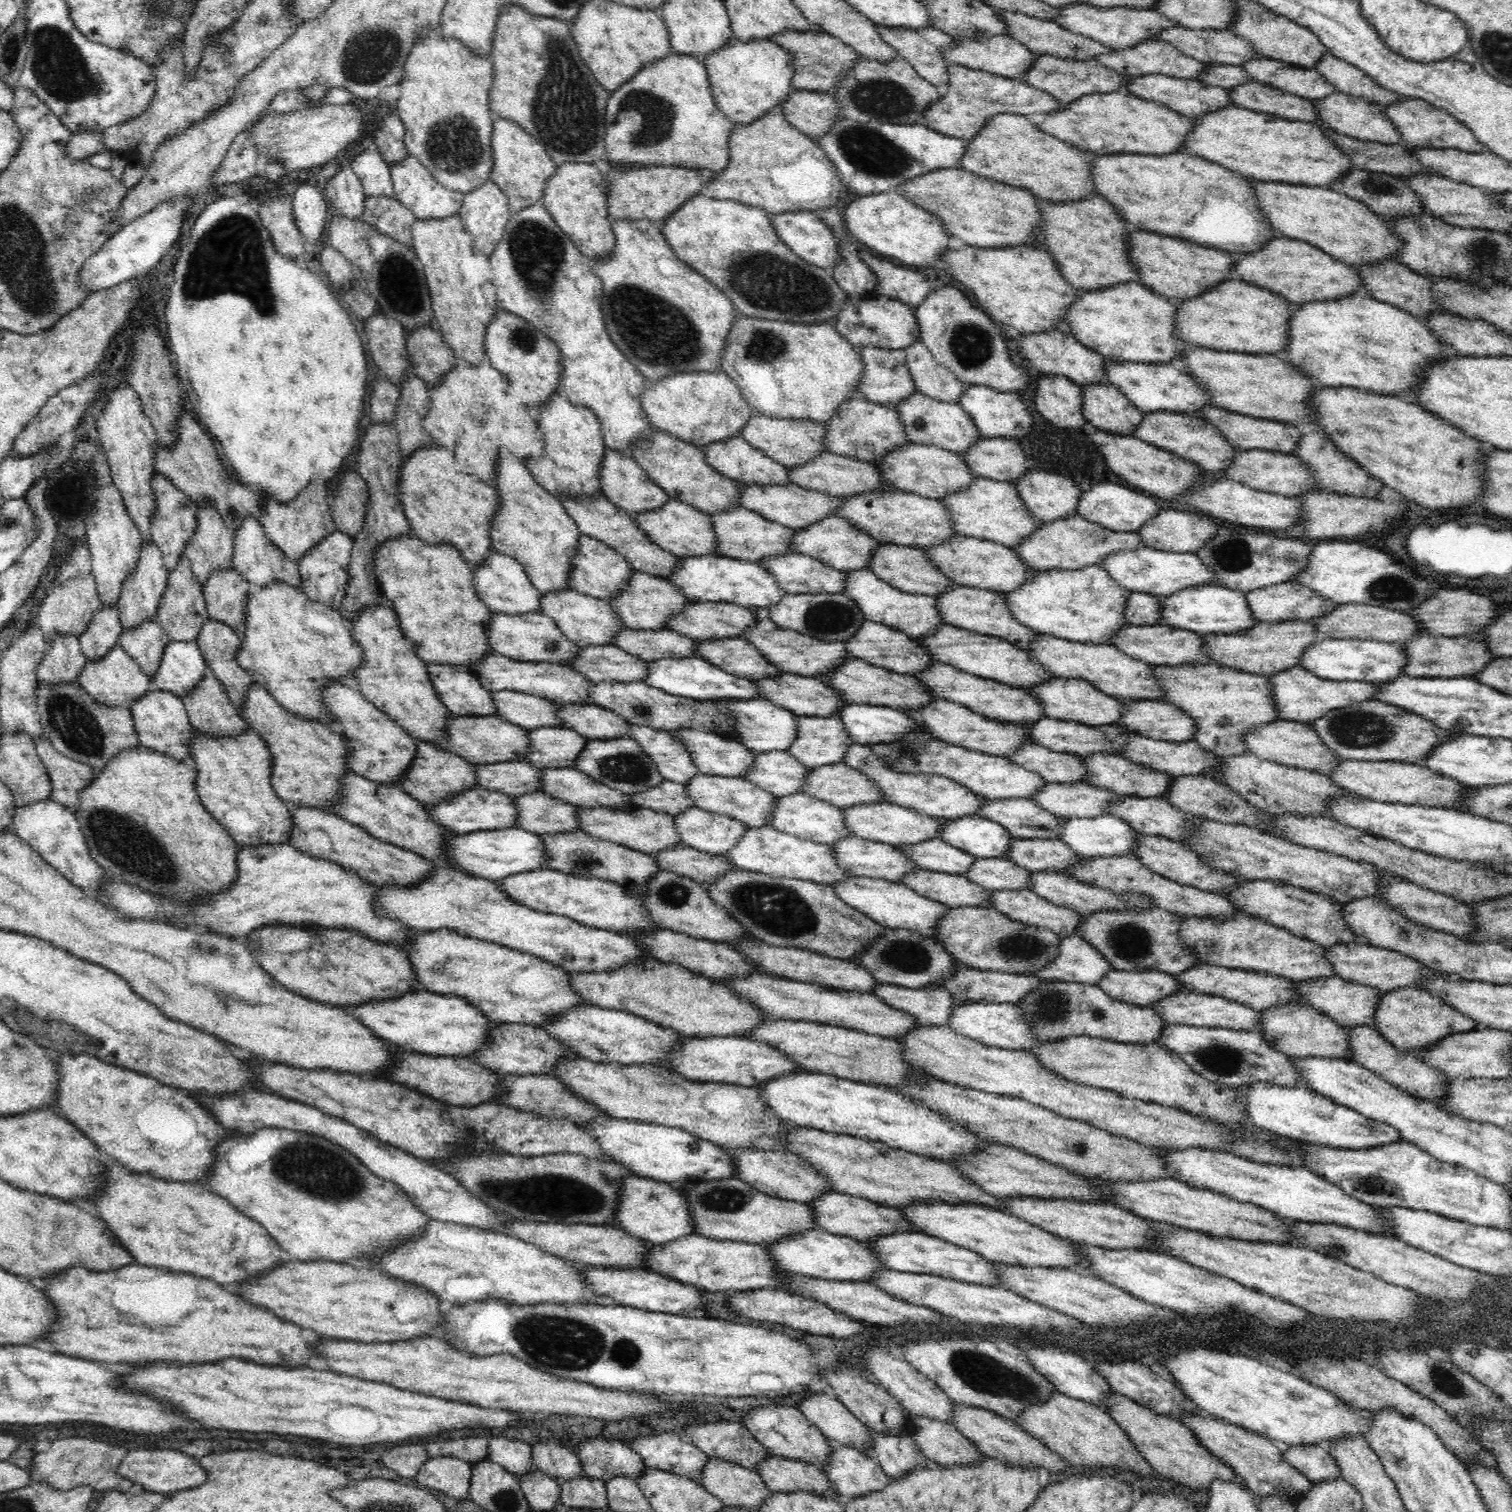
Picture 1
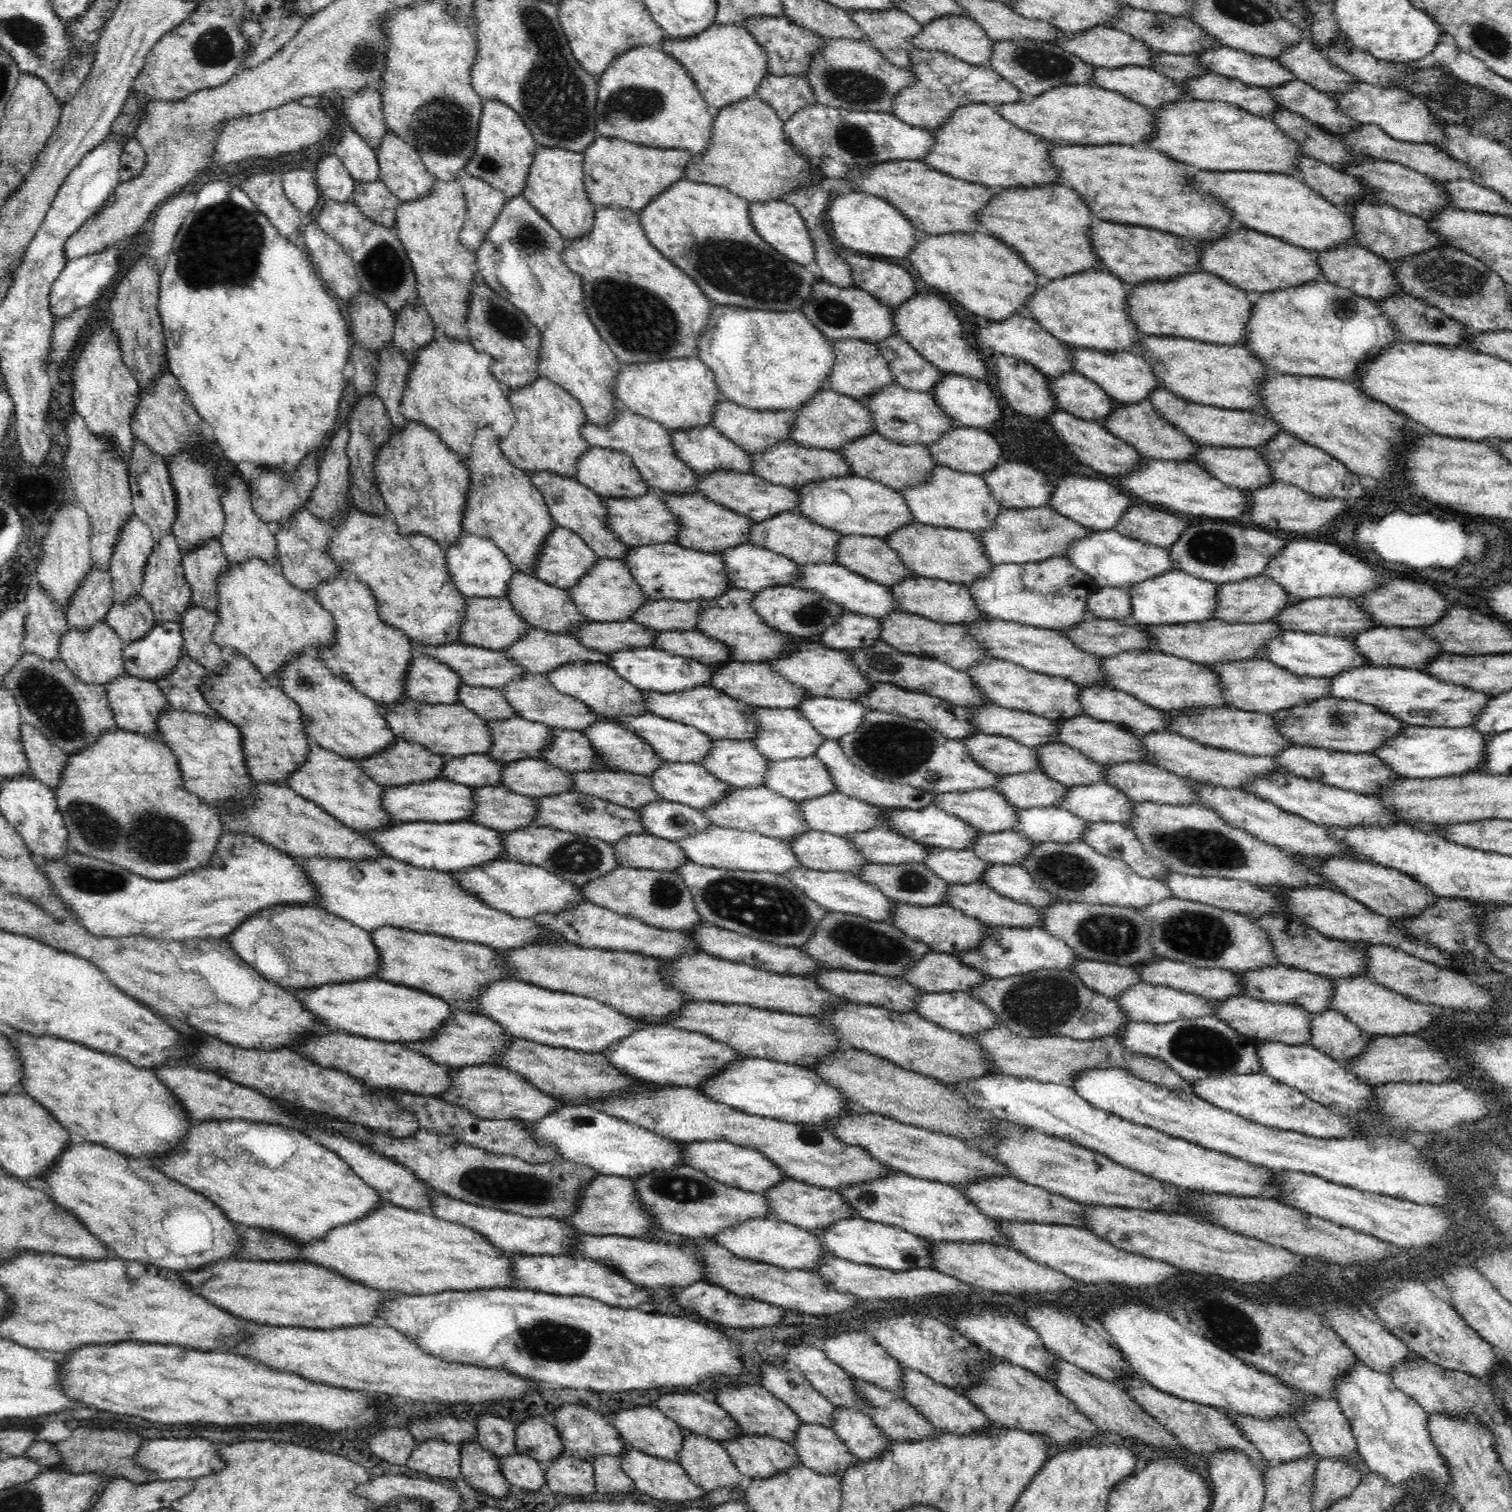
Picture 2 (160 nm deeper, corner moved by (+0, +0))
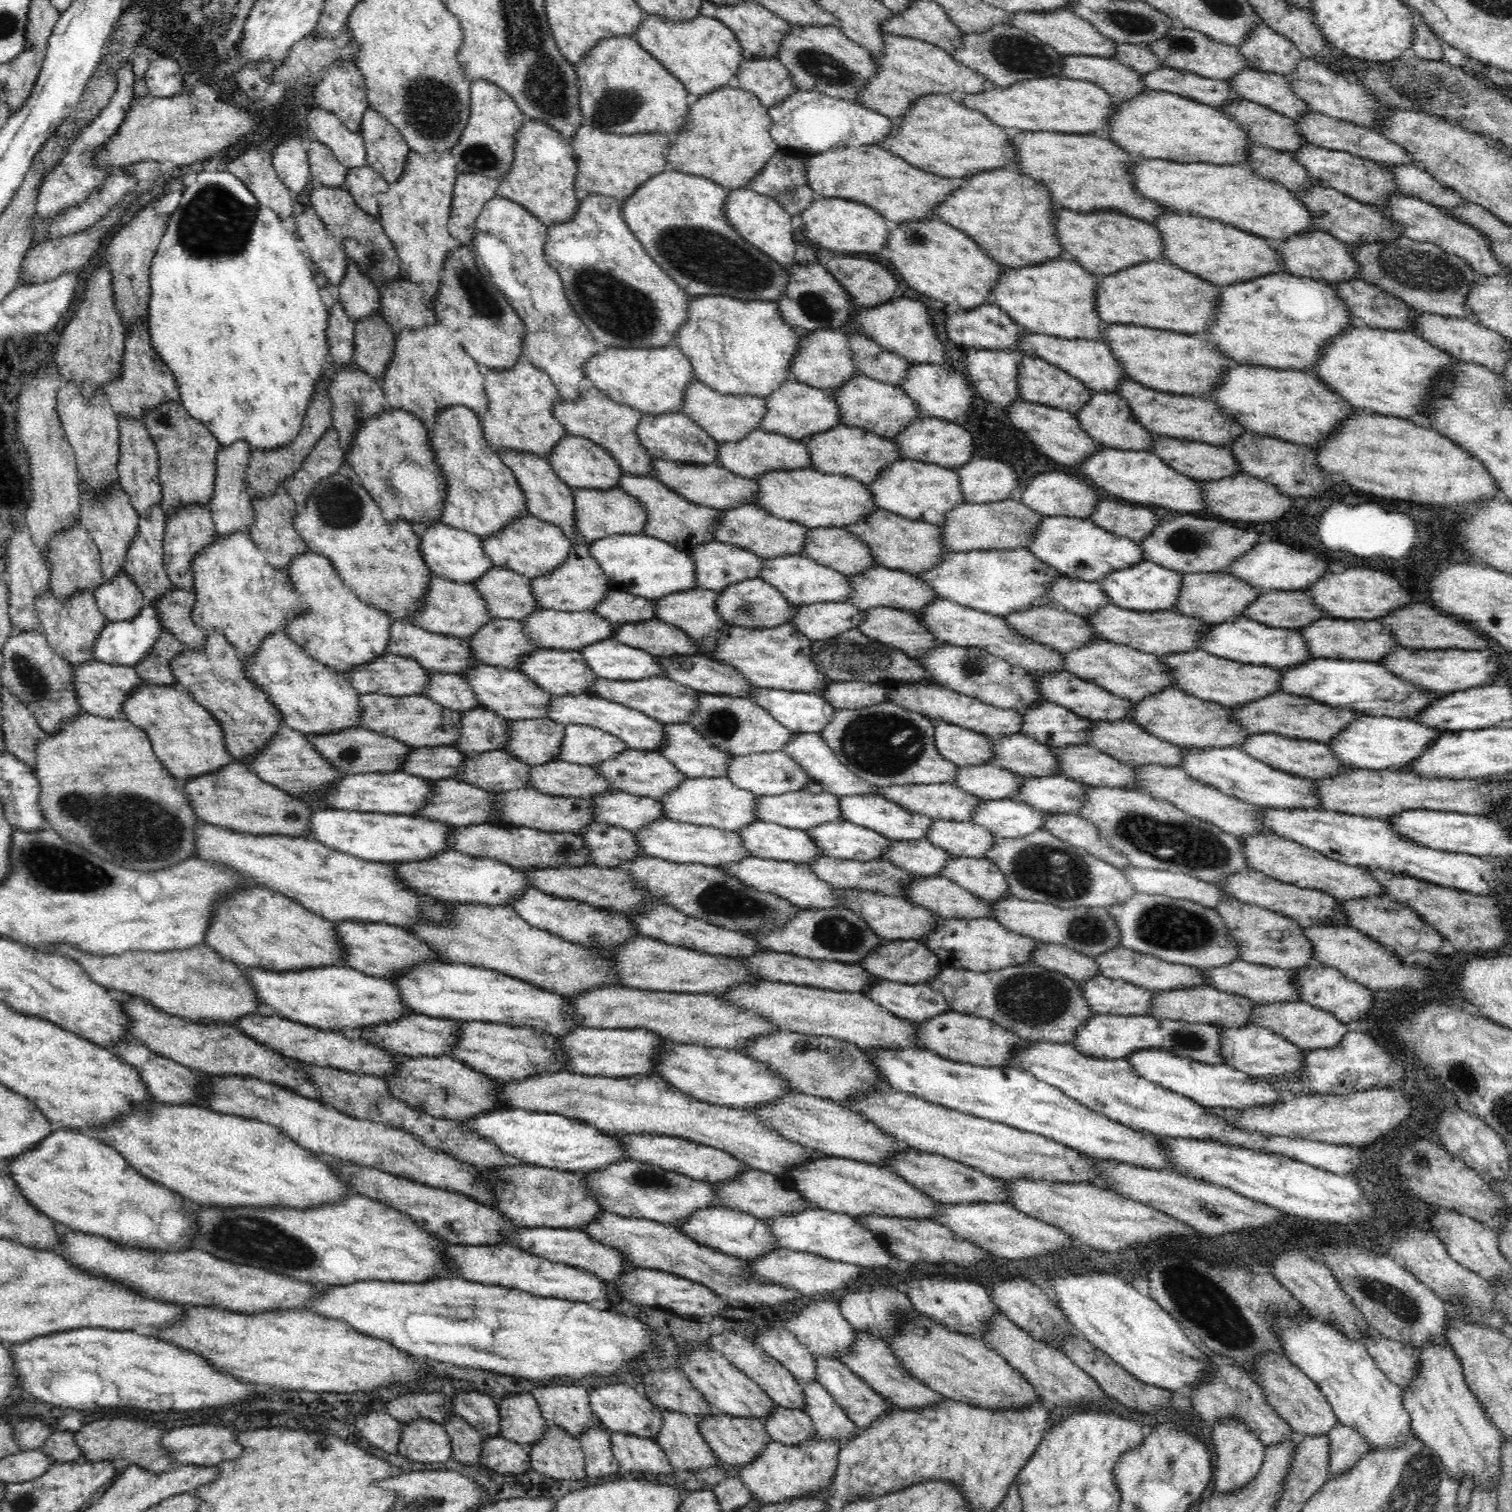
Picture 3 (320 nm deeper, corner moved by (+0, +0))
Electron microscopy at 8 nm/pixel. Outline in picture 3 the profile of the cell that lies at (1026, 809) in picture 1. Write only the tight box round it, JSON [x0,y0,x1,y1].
[875,783,980,822]

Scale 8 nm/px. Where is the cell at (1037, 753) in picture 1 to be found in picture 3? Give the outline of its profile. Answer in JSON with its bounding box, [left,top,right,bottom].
[934,721,993,767]

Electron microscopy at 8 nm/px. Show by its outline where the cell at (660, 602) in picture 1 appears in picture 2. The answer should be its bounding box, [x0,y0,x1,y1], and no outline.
[567,559,652,621]

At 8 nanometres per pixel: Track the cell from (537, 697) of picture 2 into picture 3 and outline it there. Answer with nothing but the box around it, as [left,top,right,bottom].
[460,663,552,720]

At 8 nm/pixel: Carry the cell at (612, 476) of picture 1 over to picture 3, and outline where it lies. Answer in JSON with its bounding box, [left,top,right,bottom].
[547,431,624,489]

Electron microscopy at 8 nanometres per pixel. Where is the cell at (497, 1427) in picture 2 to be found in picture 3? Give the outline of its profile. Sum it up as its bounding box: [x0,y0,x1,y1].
[450,1390,501,1436]

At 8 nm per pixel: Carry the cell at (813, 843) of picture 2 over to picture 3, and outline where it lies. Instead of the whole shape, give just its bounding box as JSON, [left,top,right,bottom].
[735,820,826,865]

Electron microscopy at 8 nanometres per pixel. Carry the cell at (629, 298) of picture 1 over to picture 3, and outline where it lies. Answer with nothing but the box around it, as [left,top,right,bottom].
[544,194,690,349]

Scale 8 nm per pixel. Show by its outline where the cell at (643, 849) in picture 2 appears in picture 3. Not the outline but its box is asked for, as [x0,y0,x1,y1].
[576,823,644,868]

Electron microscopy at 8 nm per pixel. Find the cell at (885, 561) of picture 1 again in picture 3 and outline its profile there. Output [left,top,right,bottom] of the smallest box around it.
[801,527,878,575]

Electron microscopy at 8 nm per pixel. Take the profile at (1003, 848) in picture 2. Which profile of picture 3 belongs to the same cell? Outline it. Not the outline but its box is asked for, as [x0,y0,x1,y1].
[925,819,996,858]

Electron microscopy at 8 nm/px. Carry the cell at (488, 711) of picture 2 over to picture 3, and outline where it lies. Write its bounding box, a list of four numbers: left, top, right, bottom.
[421,671,481,713]

